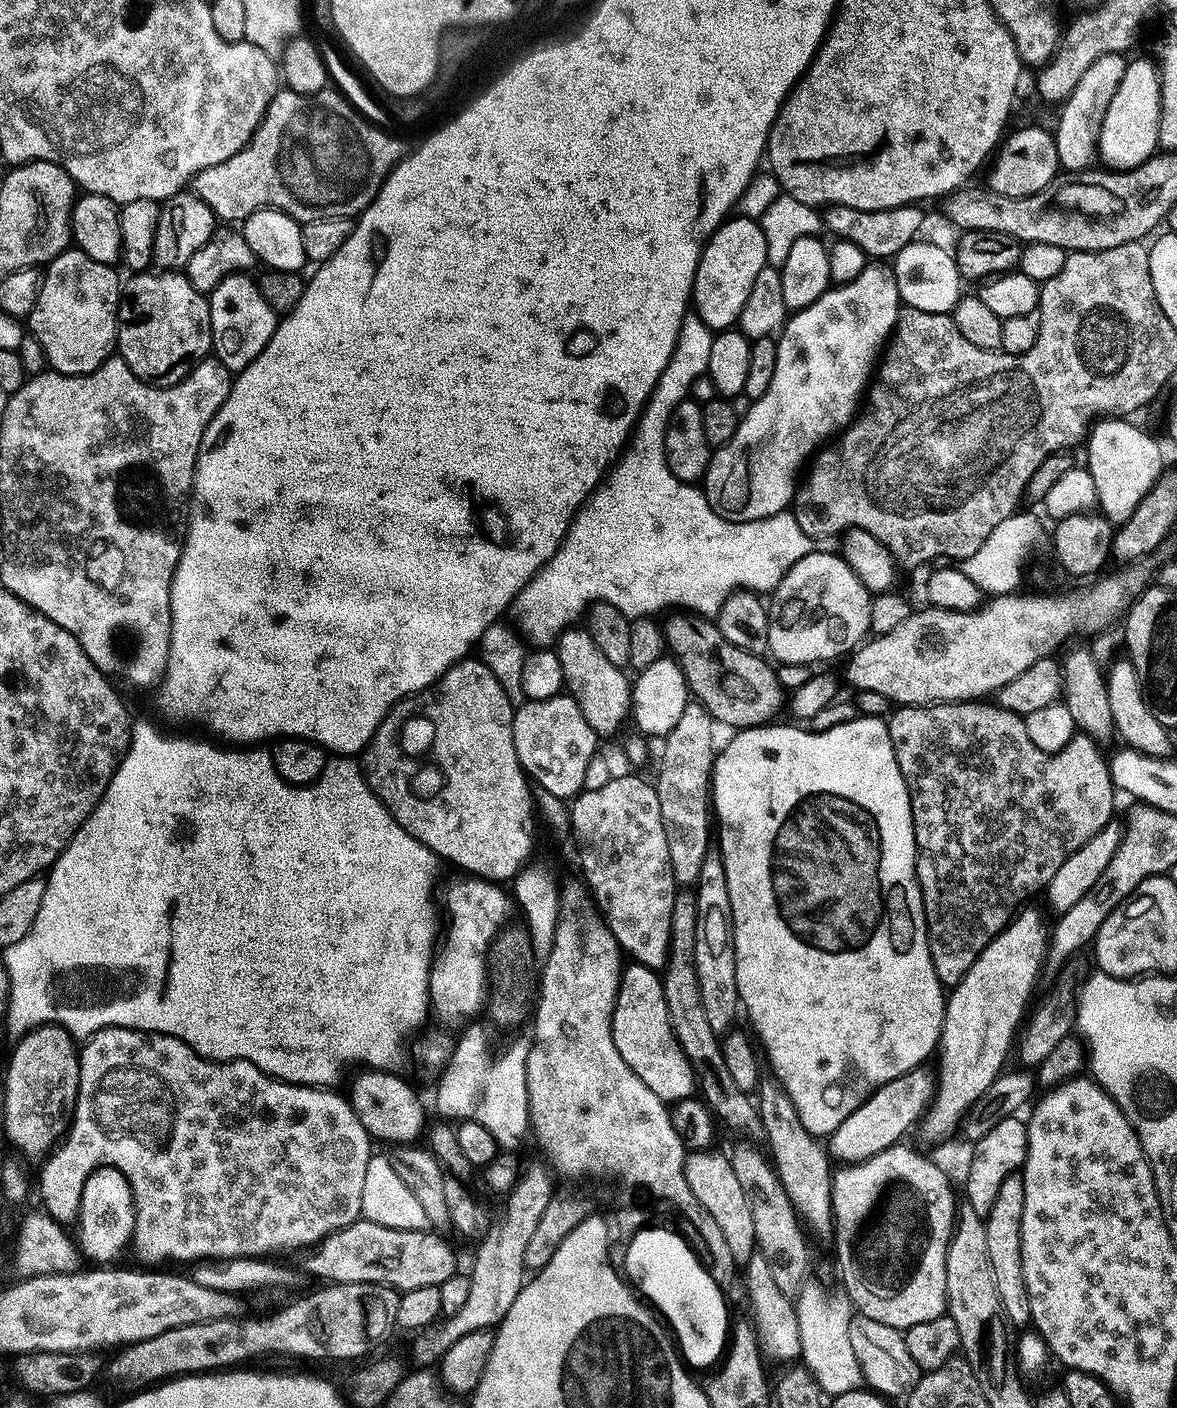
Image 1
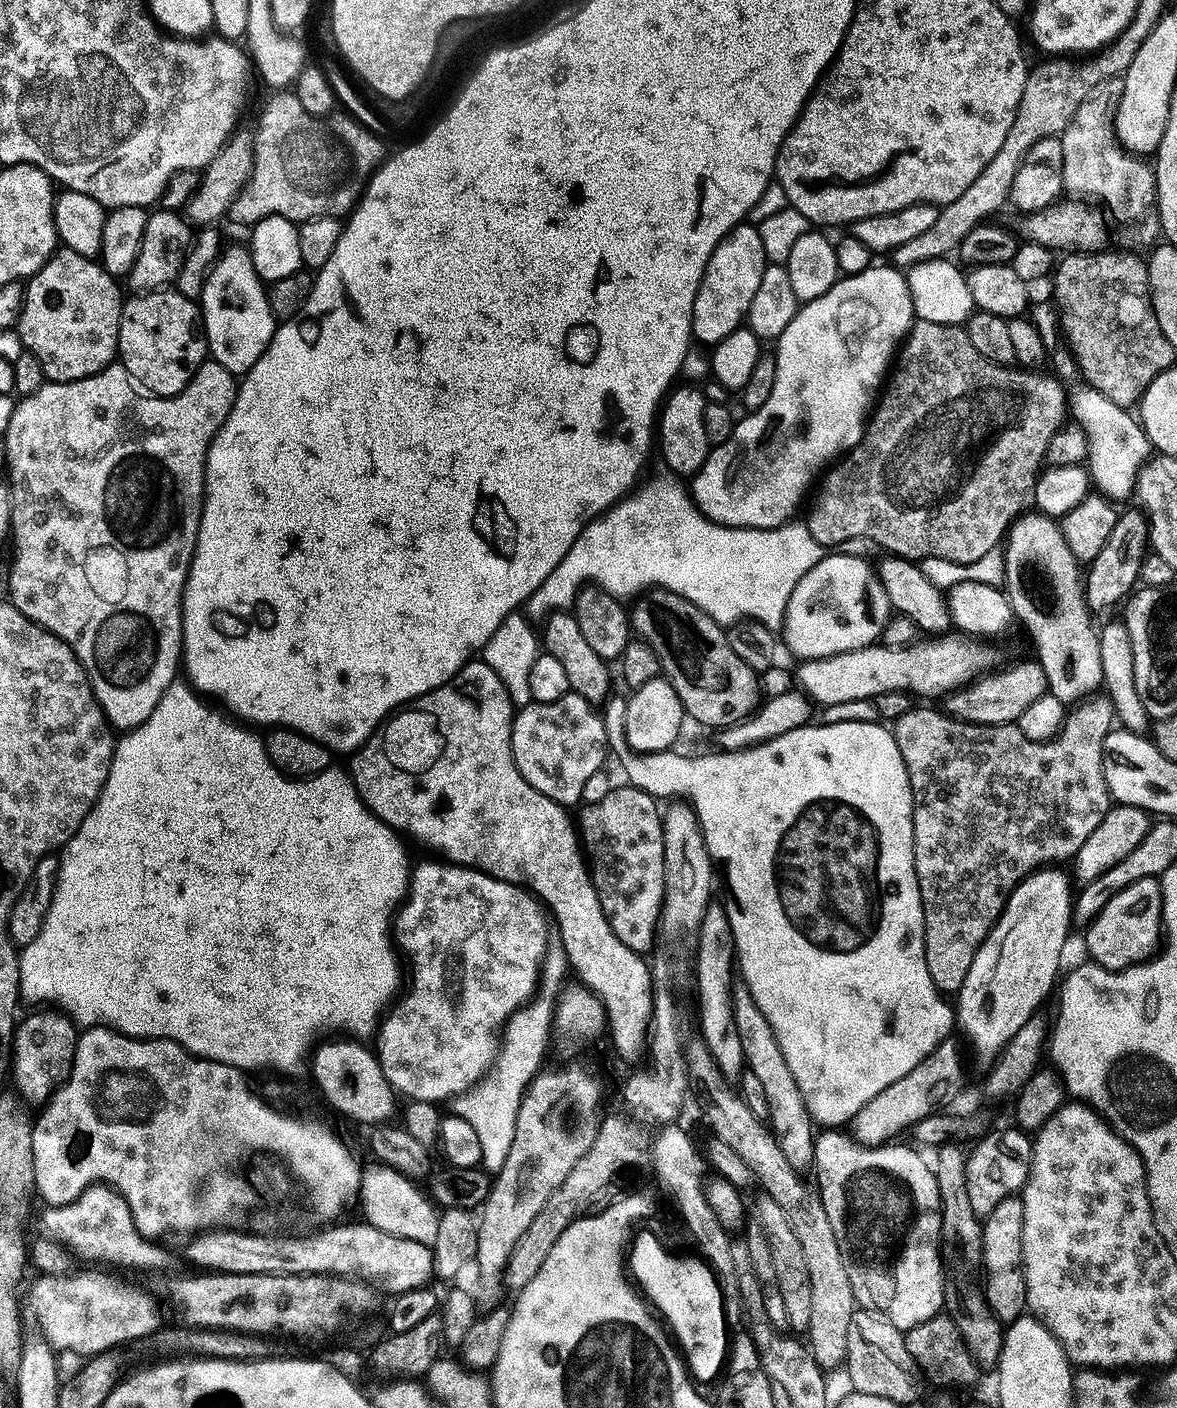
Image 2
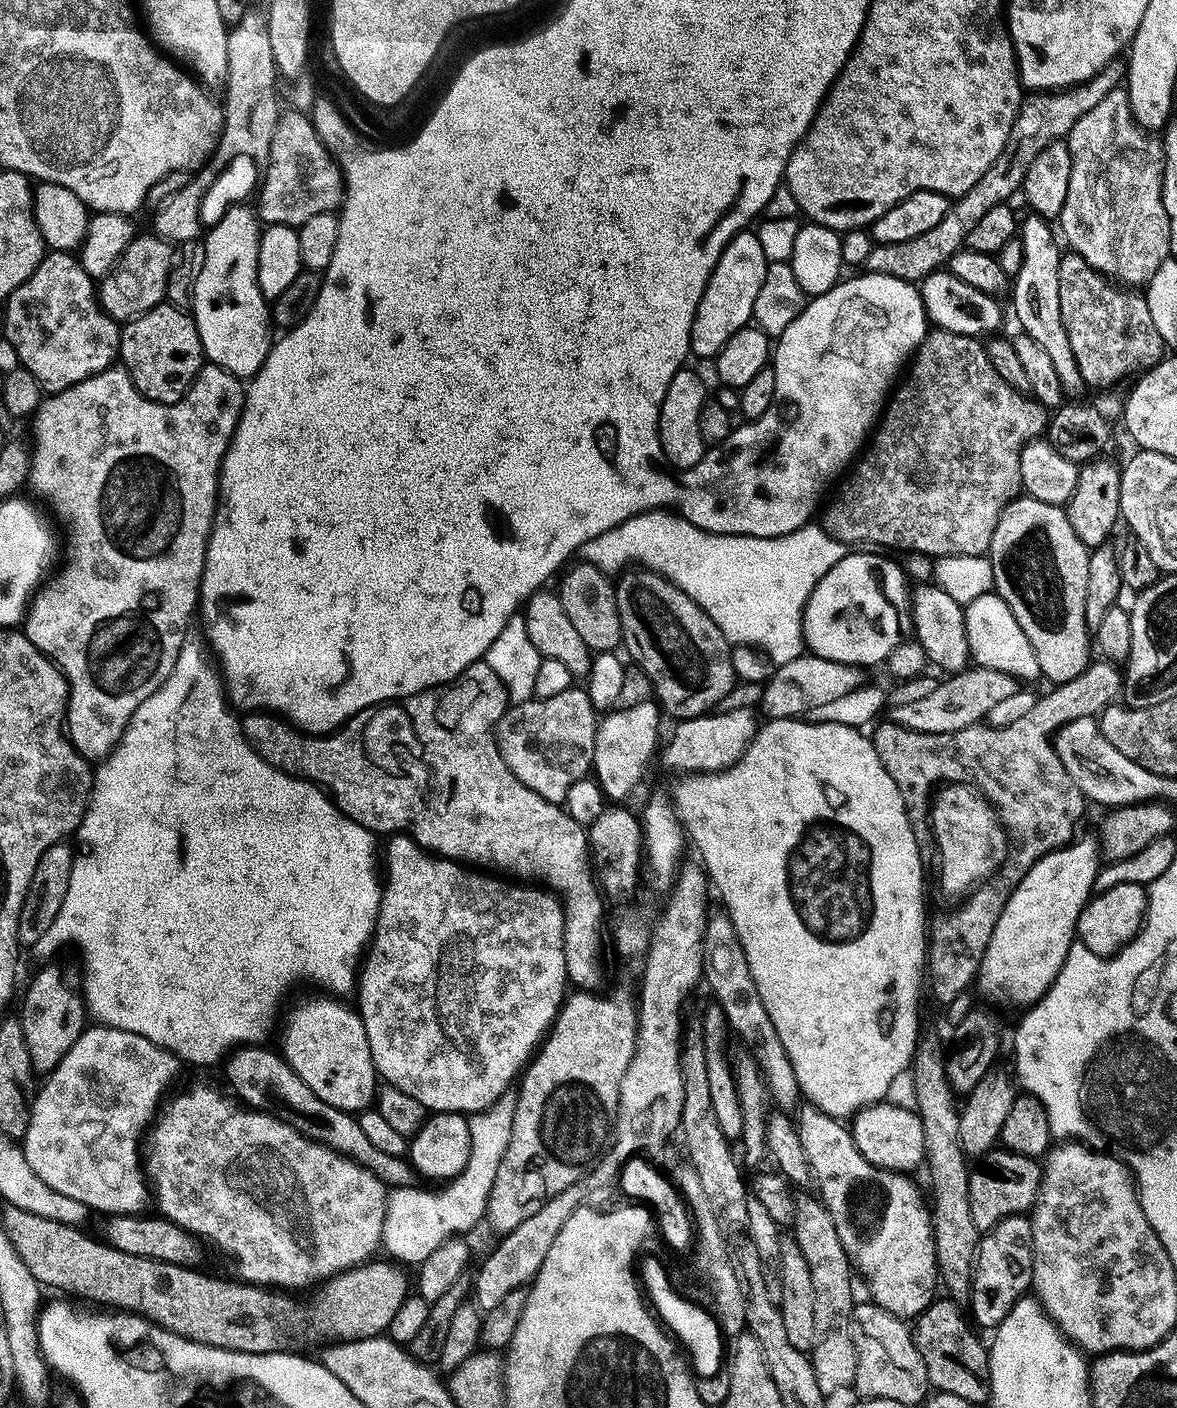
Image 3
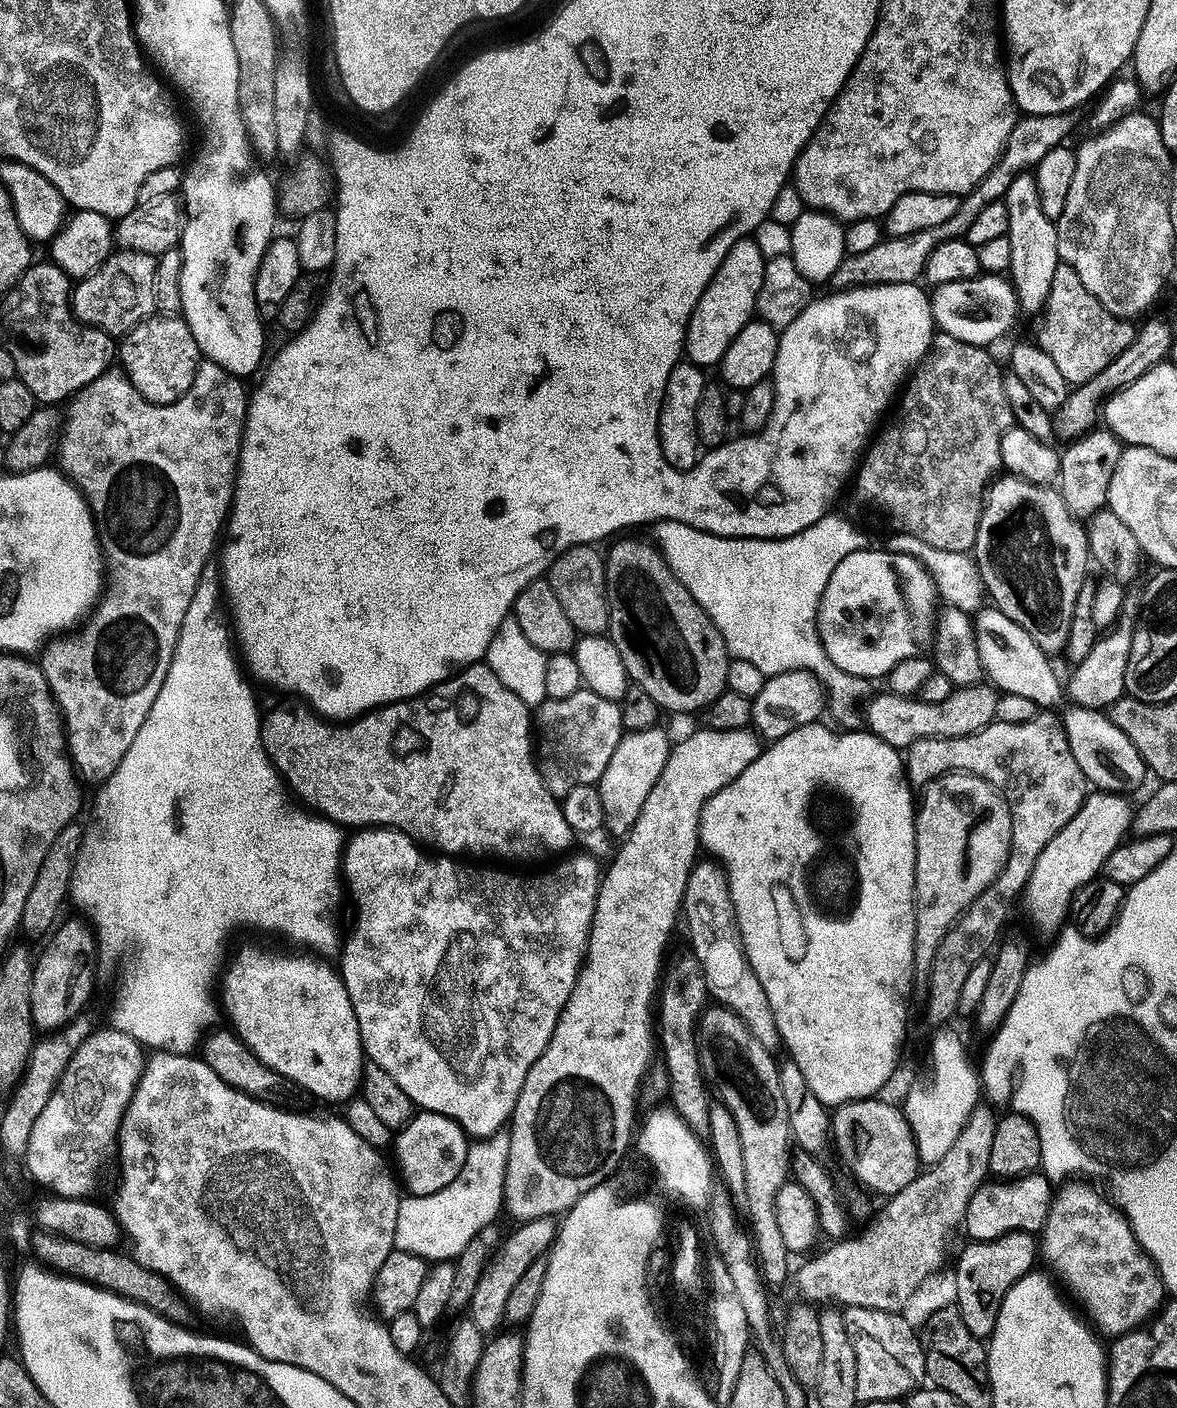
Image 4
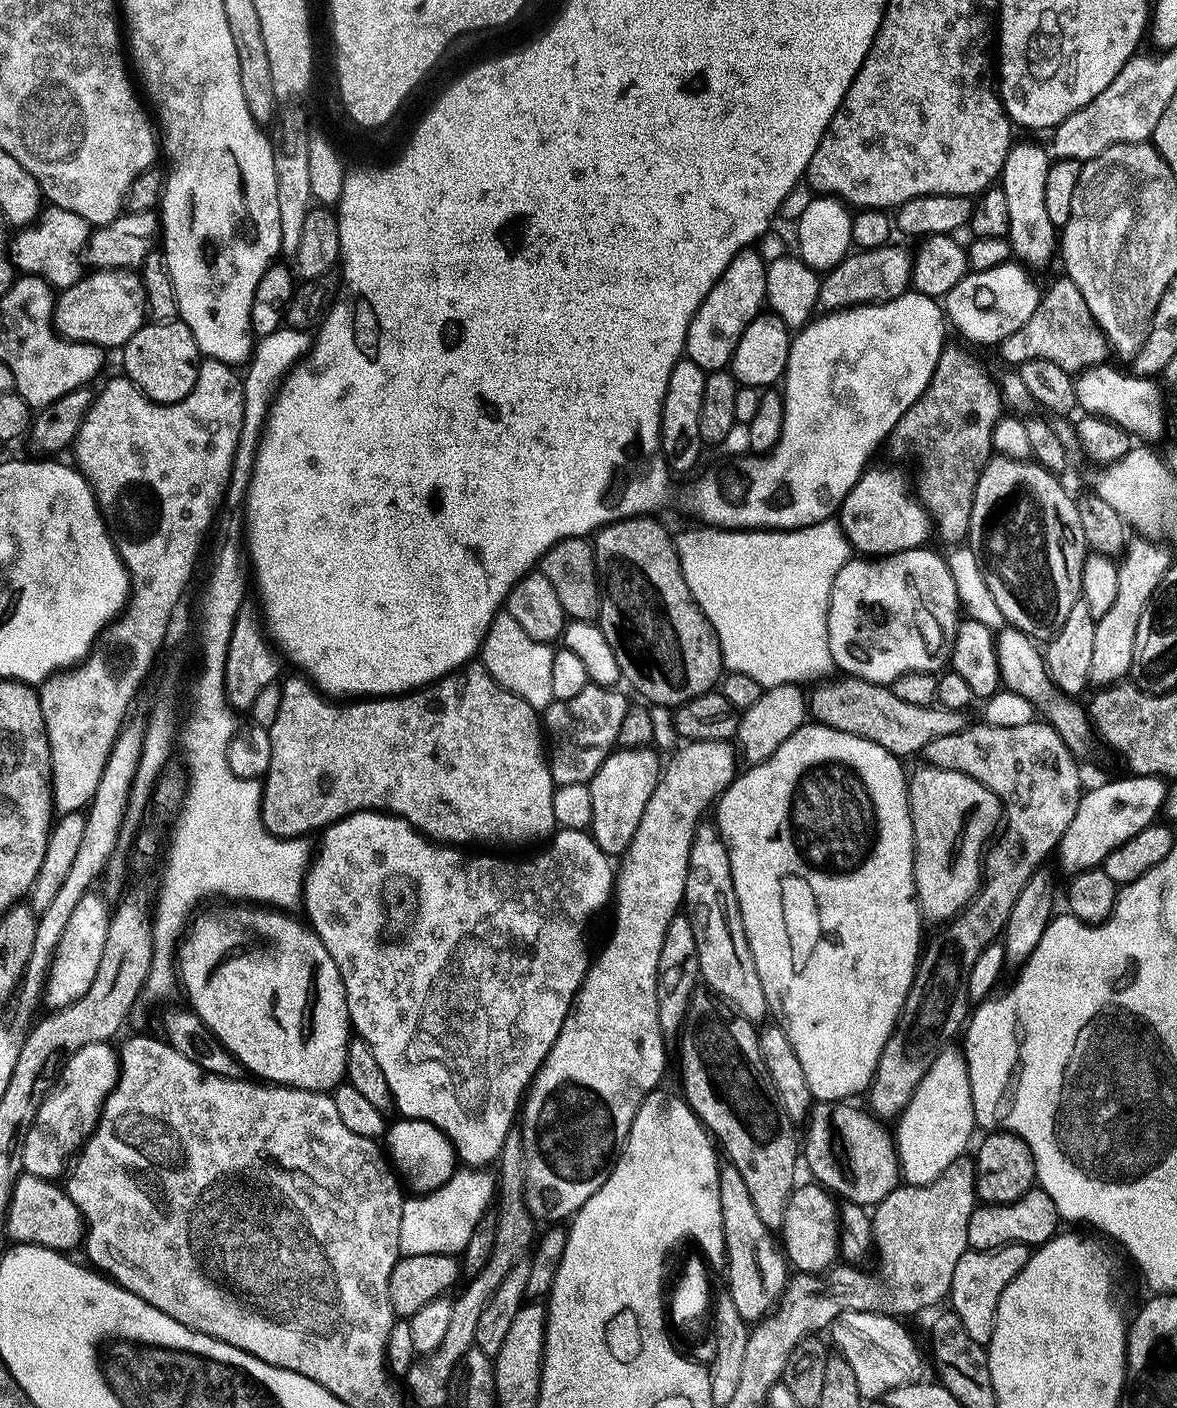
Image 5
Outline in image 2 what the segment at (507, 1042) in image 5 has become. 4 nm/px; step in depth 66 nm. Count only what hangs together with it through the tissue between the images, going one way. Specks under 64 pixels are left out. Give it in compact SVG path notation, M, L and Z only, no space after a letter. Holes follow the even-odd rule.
M447 862L436 863L440 864L420 864L417 868L415 865L410 876L407 897L394 916L395 943L398 945L399 951L403 955L405 952L408 955L409 962L412 963L412 989L409 992L407 989L391 1005L390 1011L383 1017L378 1028L378 1039L375 1041L377 1044L374 1044L374 1051L386 1078L401 1097L409 1096L407 1099L412 1102L420 1101L440 1106L443 1105L443 1100L452 1102L457 1097L471 1092L481 1082L485 1073L496 1063L498 1037L502 1030L506 1028L508 1020L516 1012L522 1011L533 1001L533 997L540 987L540 975L544 967L544 959L548 956L550 935L548 936L549 917L546 915L545 905L527 888L519 884L508 884L505 880L495 880L493 876L487 876L484 872L477 872L474 868L461 868L458 864Z

